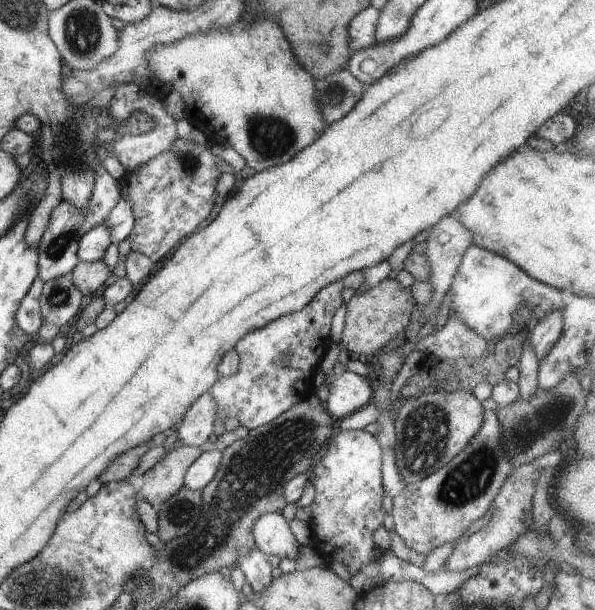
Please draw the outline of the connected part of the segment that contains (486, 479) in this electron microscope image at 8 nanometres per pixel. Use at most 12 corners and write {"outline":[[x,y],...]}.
{"outline":[[495,412],[449,463],[392,498],[426,556],[484,515],[514,469]]}

